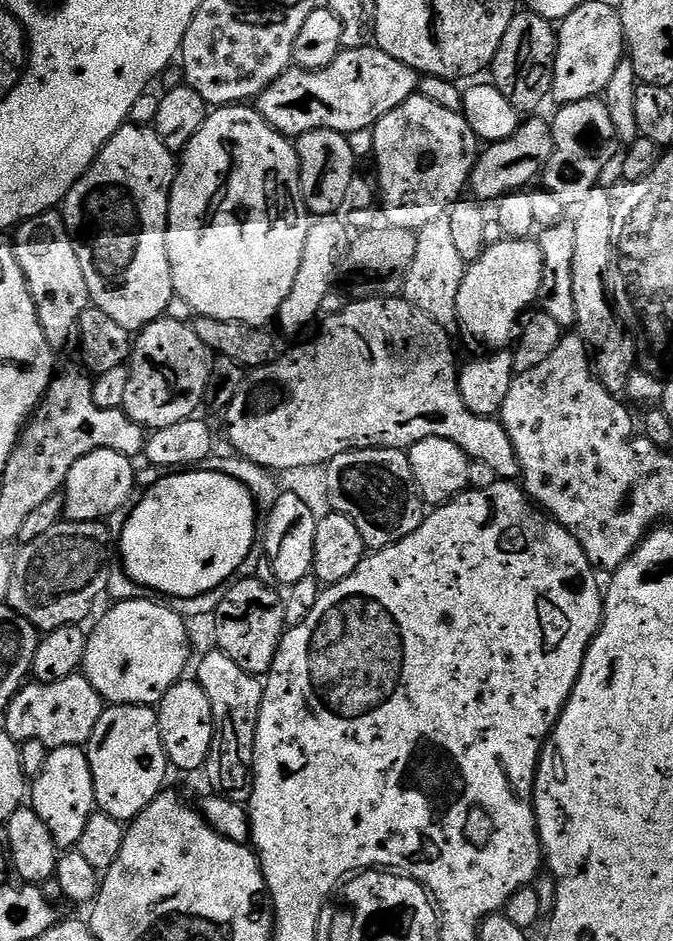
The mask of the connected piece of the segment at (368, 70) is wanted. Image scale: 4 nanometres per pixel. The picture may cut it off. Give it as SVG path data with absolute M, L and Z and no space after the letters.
M378 47L344 48L330 66L317 72L289 67L256 97L254 107L271 128L289 138L319 128L345 134L367 133L387 112L417 95L420 82L415 70Z

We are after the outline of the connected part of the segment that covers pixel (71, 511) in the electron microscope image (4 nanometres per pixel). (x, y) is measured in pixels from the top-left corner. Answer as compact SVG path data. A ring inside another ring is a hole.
M94 450L74 466L70 466L70 474L66 478L62 494L66 498L65 517L69 520L86 522L87 520L107 521L128 499L133 499L132 491L136 488L136 468L129 457L114 450Z

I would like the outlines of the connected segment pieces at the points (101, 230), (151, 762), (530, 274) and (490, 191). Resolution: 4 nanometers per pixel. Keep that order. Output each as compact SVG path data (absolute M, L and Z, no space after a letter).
M125 123L123 128L118 129L106 142L106 146L96 155L96 160L89 167L88 171L77 180L76 185L68 191L62 201L62 215L64 225L68 227L70 238L74 242L74 250L78 250L78 262L82 262L82 274L86 274L86 284L92 295L91 303L101 308L118 326L126 331L136 334L141 328L145 328L150 322L161 319L167 313L173 297L172 267L170 266L170 254L166 246L168 237L168 198L172 195L172 183L176 181L176 169L178 167L177 157L164 145L162 138L151 127Z
M114 704L105 707L86 751L94 774L96 807L107 816L121 822L131 822L142 810L146 810L146 806L150 806L150 802L154 802L154 798L158 798L165 791L167 784L164 783L168 780L170 765L155 707L147 704Z
M500 238L489 243L482 255L470 265L467 265L457 296L457 318L459 327L476 340L489 344L489 349L500 350L512 336L516 328L516 319L527 310L531 304L537 303L540 295L540 283L543 278L545 264L545 249L535 244L532 238Z
M528 118L521 123L520 129L514 134L510 134L510 138L506 138L497 144L488 144L476 157L476 165L472 171L470 181L470 192L477 201L492 200L499 201L501 196L507 196L513 192L527 189L528 183L532 179L539 177L543 173L544 168L550 162L552 151L554 150L554 138L552 137L552 125L547 119L532 120L536 118Z

